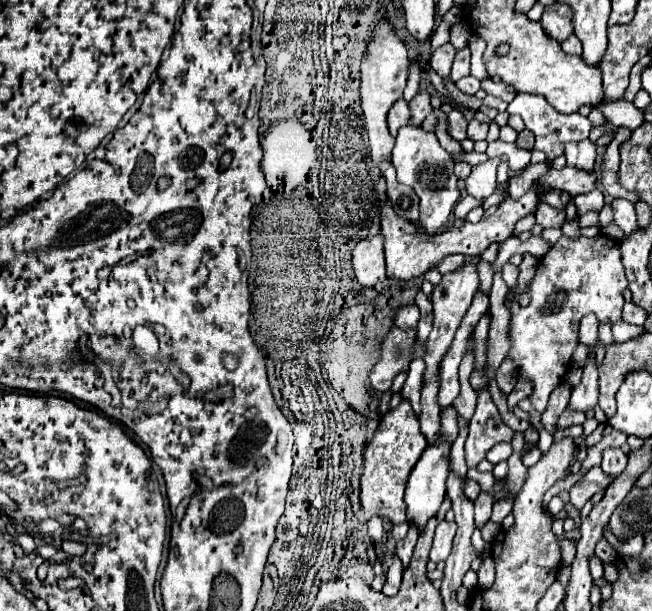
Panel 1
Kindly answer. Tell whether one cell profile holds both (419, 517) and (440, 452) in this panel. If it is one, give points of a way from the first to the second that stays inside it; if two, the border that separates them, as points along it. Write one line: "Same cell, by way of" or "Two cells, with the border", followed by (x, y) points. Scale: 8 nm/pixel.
Same cell, by way of (419, 494)

